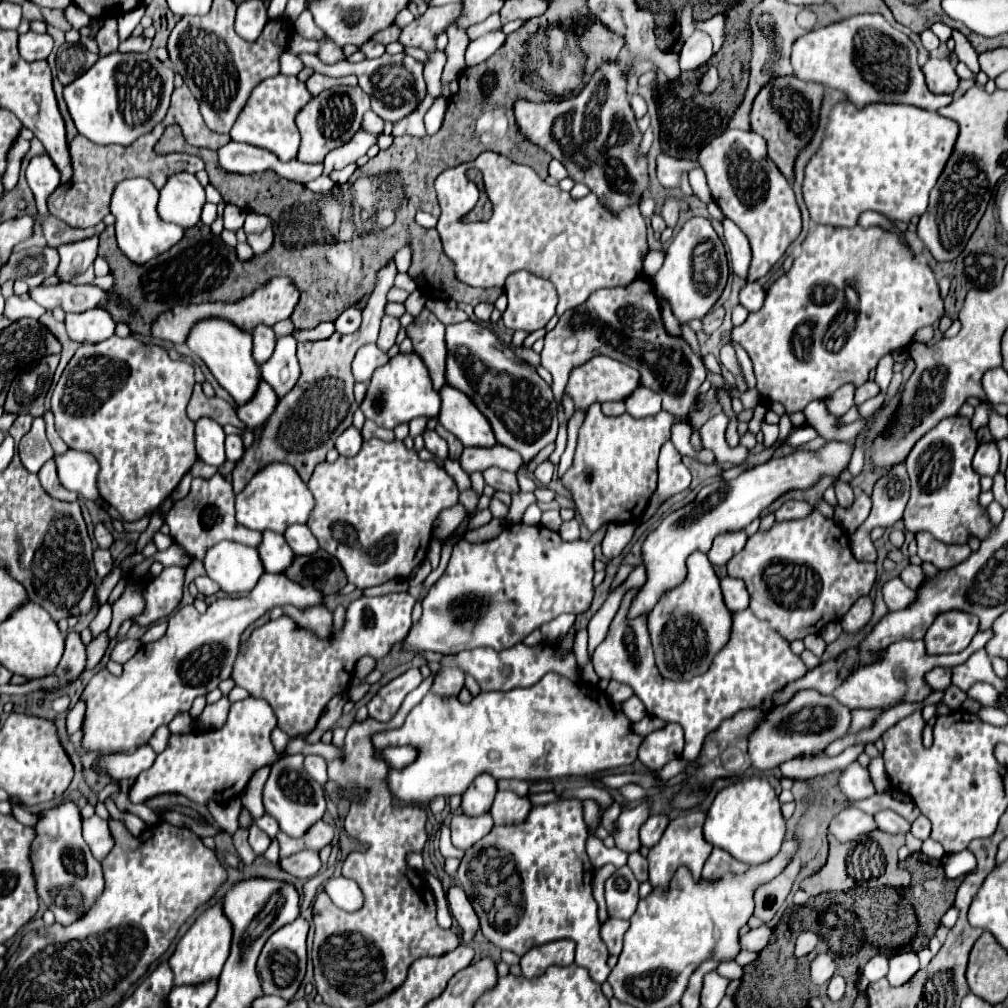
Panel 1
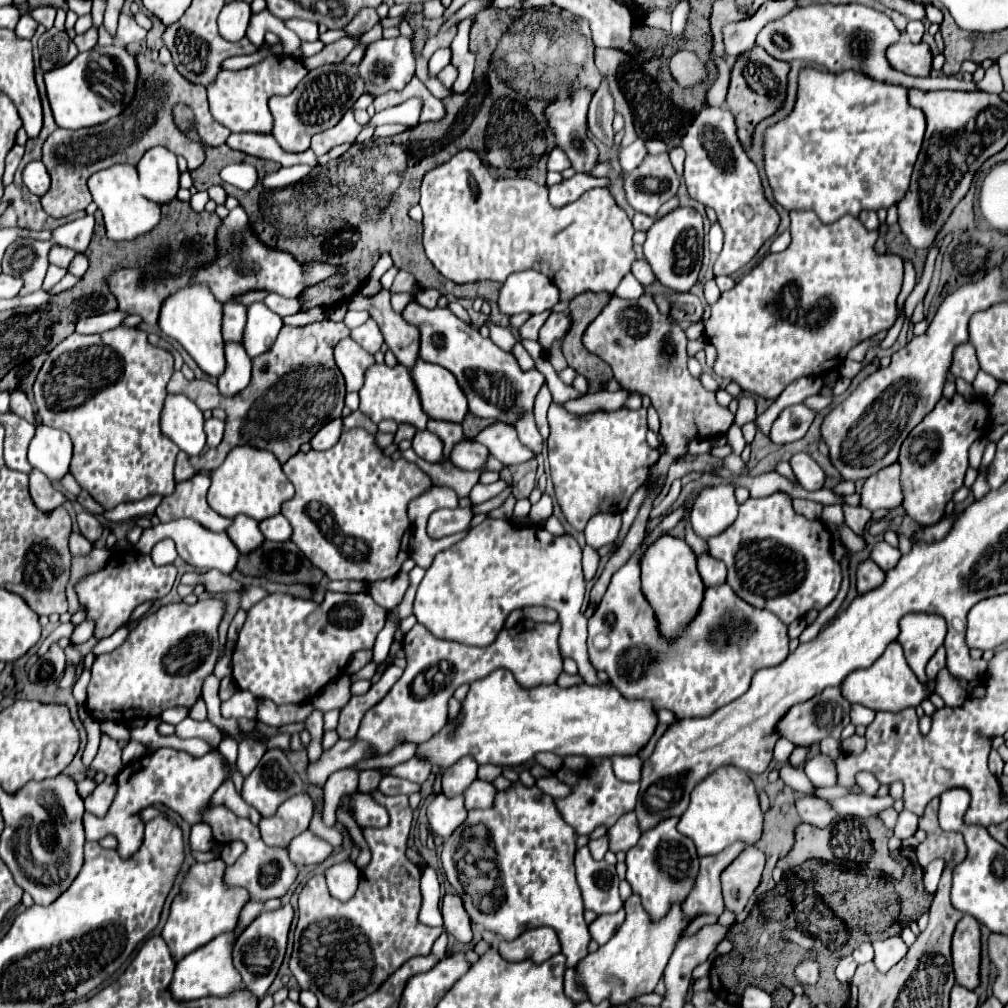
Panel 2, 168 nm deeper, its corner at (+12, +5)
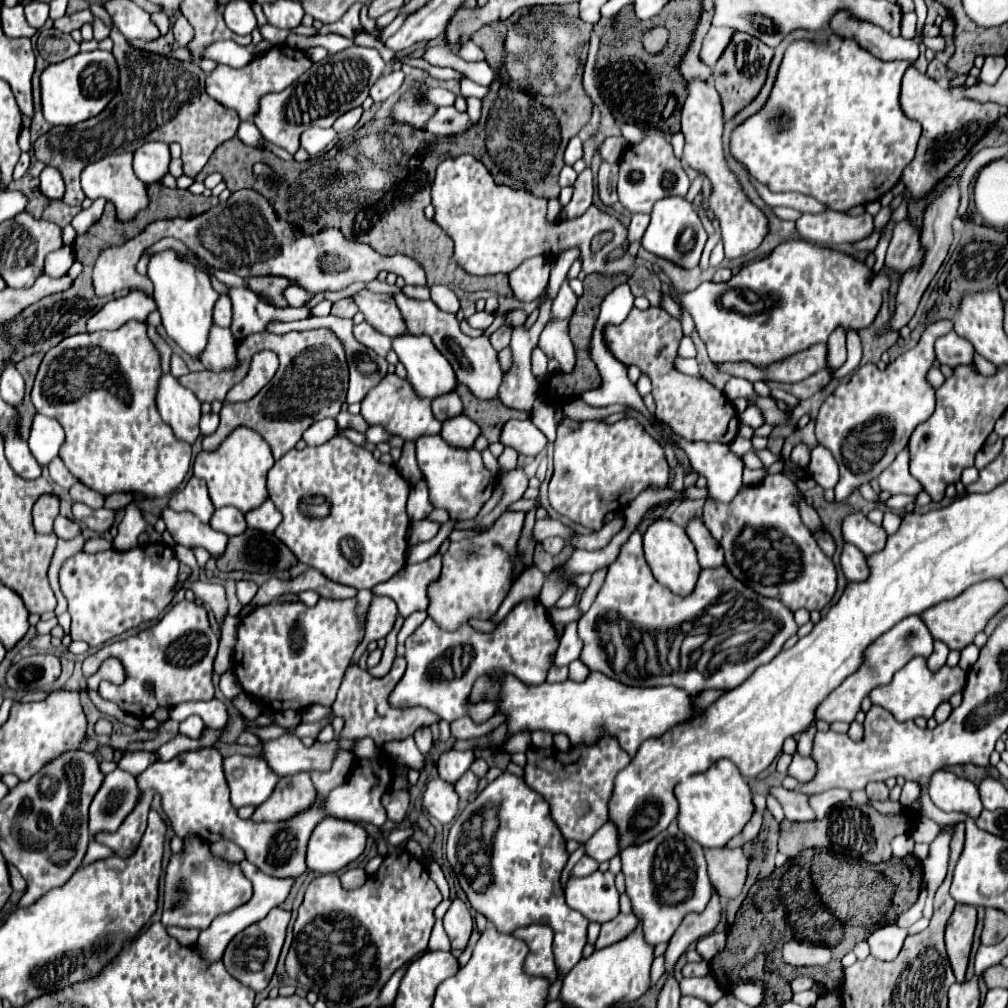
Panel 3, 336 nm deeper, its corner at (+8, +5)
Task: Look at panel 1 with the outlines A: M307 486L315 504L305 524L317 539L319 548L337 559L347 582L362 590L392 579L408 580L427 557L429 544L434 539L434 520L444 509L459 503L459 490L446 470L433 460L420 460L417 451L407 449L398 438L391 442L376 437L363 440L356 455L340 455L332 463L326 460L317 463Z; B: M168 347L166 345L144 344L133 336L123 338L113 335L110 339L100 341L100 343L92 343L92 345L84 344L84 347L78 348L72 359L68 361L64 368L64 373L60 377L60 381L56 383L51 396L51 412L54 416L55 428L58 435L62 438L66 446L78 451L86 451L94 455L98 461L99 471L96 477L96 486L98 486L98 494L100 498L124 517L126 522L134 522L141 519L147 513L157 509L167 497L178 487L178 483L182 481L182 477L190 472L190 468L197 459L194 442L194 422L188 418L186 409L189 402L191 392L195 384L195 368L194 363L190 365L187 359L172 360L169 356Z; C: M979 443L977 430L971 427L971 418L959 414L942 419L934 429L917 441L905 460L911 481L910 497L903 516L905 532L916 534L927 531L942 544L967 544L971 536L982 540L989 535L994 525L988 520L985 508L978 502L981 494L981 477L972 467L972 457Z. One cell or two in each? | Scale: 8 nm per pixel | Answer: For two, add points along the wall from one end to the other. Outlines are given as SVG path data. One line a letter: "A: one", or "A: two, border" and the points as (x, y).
A: one
B: one
C: one

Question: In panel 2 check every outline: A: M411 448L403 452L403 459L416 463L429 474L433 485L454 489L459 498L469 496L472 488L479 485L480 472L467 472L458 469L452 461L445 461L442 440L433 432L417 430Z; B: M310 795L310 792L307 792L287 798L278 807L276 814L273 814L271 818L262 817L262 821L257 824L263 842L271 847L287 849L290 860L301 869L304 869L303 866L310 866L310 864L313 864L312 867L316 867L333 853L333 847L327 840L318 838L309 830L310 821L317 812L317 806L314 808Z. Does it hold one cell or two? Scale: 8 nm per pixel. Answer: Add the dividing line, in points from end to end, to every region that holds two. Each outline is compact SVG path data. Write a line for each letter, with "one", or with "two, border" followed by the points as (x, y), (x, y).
A: two, border (413, 448), (423, 459), (432, 462), (444, 461)
B: two, border (308, 829), (296, 835), (286, 846), (287, 848)

